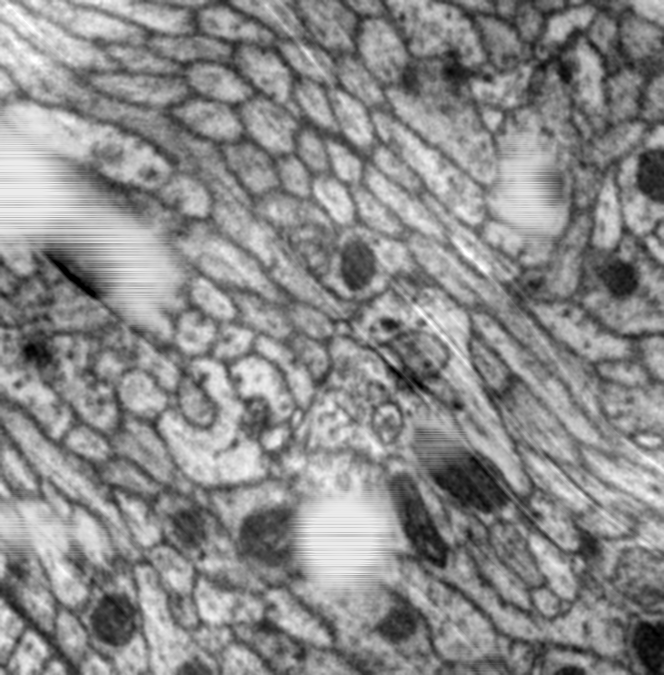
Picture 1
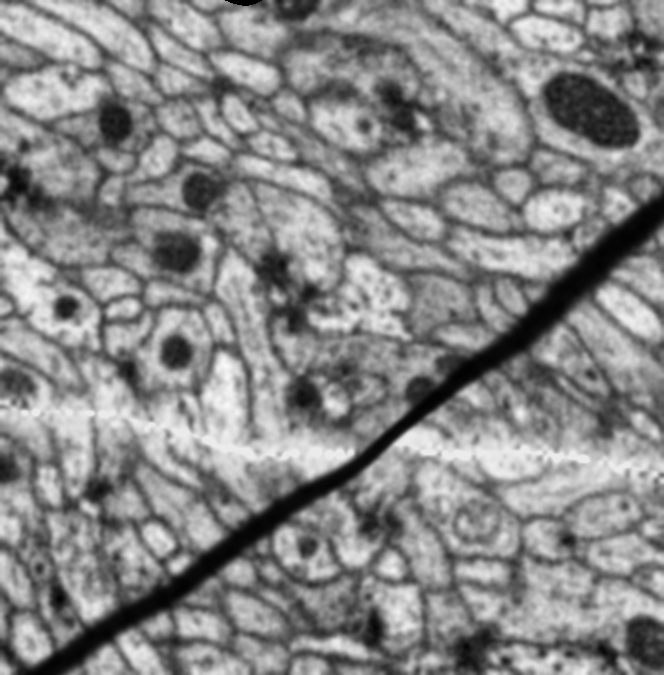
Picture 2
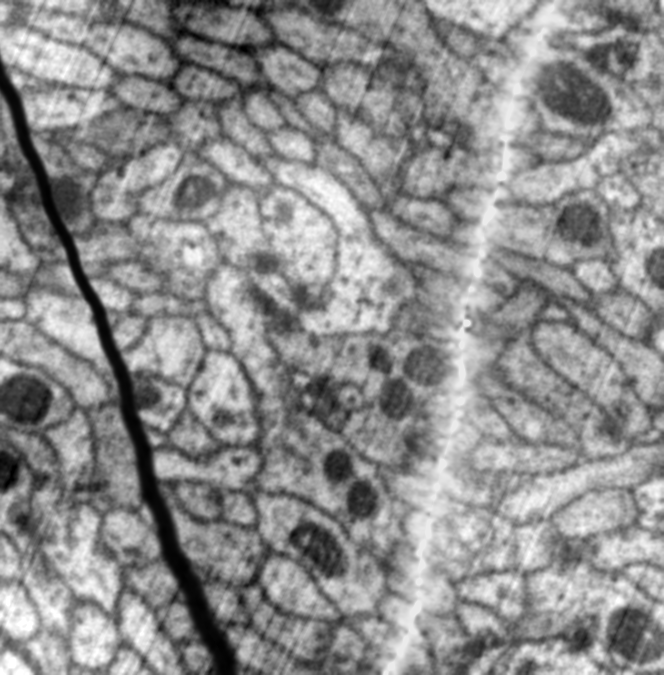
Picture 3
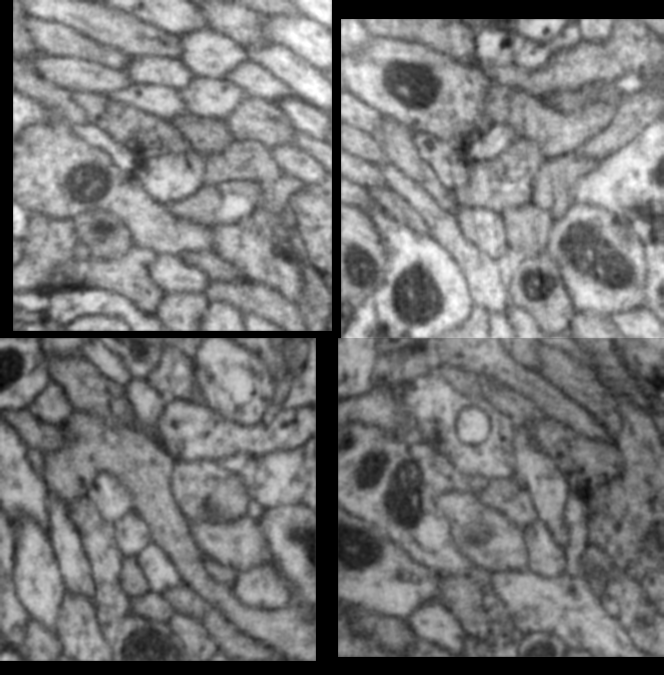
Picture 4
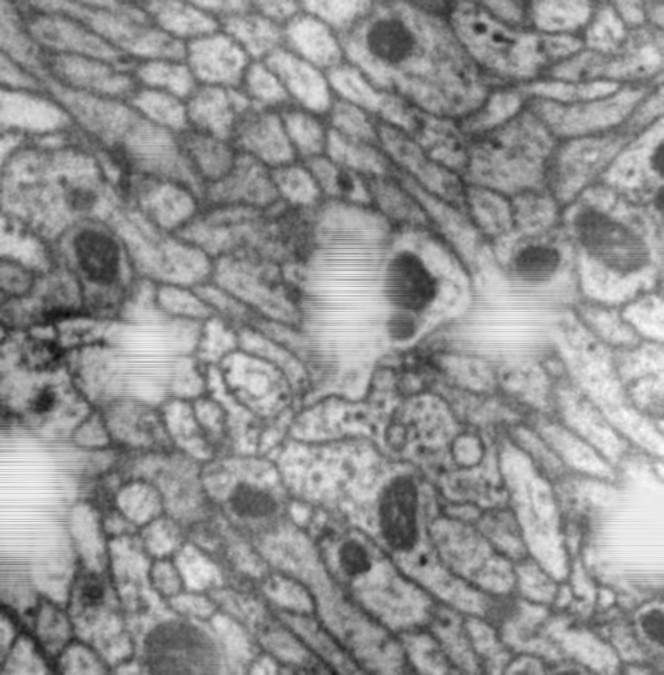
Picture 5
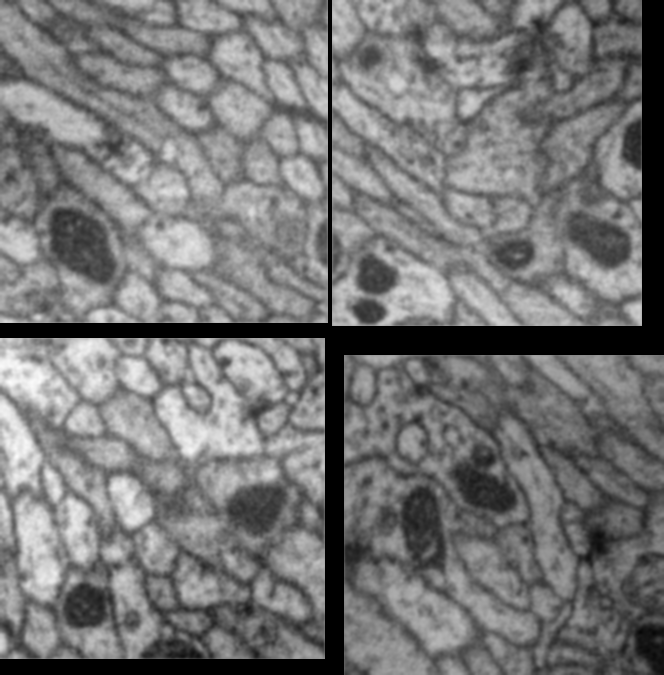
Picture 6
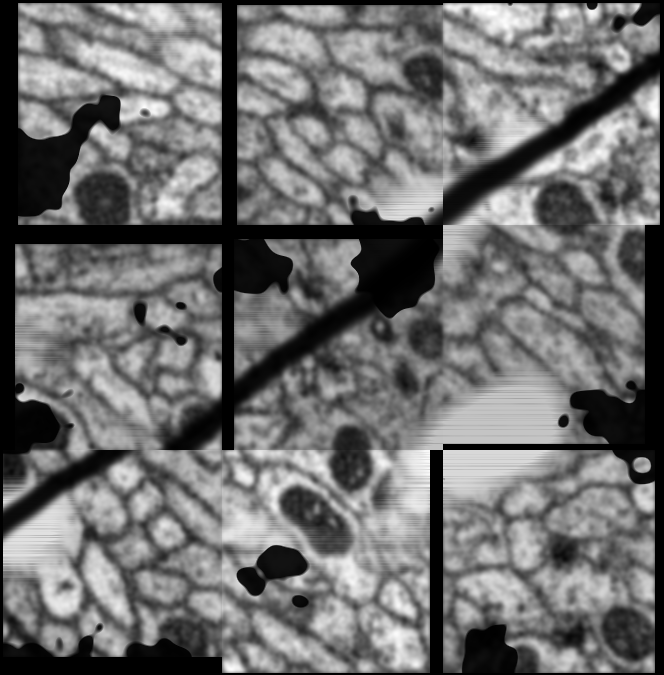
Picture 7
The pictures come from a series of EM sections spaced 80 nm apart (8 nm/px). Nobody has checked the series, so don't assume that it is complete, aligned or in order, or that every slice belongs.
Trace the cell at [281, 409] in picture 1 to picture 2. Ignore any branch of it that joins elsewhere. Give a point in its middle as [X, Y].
[224, 402]

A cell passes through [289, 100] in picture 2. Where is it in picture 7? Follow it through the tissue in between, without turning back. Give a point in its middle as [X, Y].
[361, 130]

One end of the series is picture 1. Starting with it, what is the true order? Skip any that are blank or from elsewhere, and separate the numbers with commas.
1, 6, 5, 4, 7, 3, 2

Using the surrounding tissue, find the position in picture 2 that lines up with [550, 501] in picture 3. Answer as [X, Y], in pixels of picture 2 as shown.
[560, 504]

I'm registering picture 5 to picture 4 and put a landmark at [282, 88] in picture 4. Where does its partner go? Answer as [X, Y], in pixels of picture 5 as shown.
[272, 85]

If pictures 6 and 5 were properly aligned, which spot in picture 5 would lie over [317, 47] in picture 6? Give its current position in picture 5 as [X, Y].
[312, 45]

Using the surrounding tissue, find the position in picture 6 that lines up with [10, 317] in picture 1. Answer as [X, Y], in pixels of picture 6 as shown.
[20, 309]

